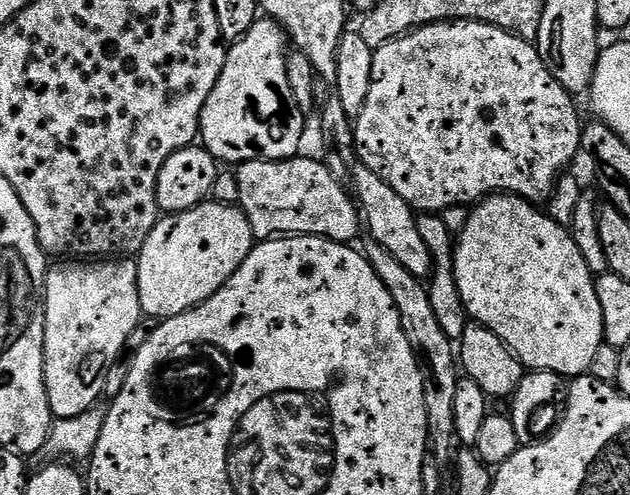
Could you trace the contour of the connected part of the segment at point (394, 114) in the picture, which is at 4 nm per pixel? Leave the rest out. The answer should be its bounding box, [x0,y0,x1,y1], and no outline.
[354,21,584,215]

